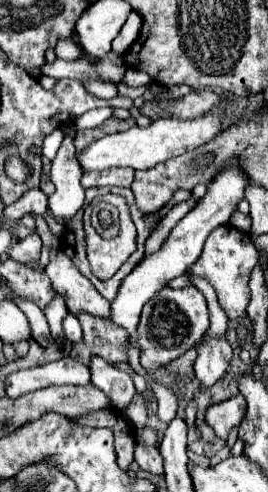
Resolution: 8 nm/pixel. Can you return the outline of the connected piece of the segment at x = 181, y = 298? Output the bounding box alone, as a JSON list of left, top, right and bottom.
[137,288,209,368]

